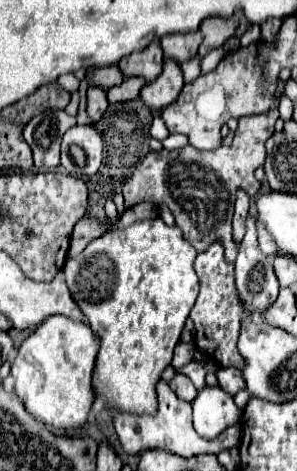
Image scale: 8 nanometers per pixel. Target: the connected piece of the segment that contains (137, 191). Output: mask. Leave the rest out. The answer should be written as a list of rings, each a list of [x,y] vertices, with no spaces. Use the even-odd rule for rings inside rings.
[[[278,109],[238,119],[232,143],[220,145],[214,151],[198,151],[192,145],[176,151],[150,151],[122,189],[124,207],[130,209],[142,201],[166,205],[176,219],[176,227],[182,229],[184,237],[198,249],[198,253],[204,253],[214,241],[220,241],[224,245],[224,257],[234,263],[234,257],[238,255],[238,245],[232,241],[236,191],[244,189],[250,197],[260,191],[260,181],[254,177],[254,171],[264,165],[264,143],[274,133],[276,119]]]

